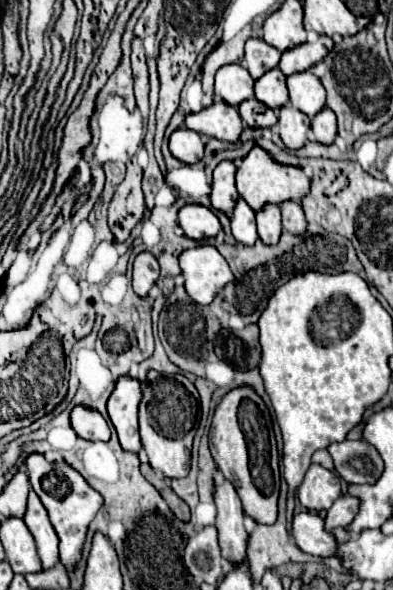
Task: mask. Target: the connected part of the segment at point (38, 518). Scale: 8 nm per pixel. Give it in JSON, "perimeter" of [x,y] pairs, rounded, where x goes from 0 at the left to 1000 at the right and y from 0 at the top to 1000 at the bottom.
{"perimeter":[[[89,832],[74,836],[74,856],[59,883],[94,920],[94,937],[104,944],[109,964],[140,961],[140,954],[150,954],[150,910],[140,907],[140,897],[120,880],[120,863],[109,859],[109,853],[99,853]]]}

